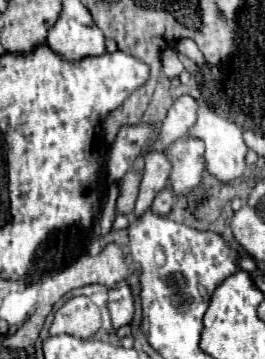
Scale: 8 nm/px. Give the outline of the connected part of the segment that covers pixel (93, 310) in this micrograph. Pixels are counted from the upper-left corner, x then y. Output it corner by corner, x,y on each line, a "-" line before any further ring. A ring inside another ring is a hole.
75,296
67,300
57,312
49,328
51,336
69,334
75,338
89,338
101,328
101,312
89,296

